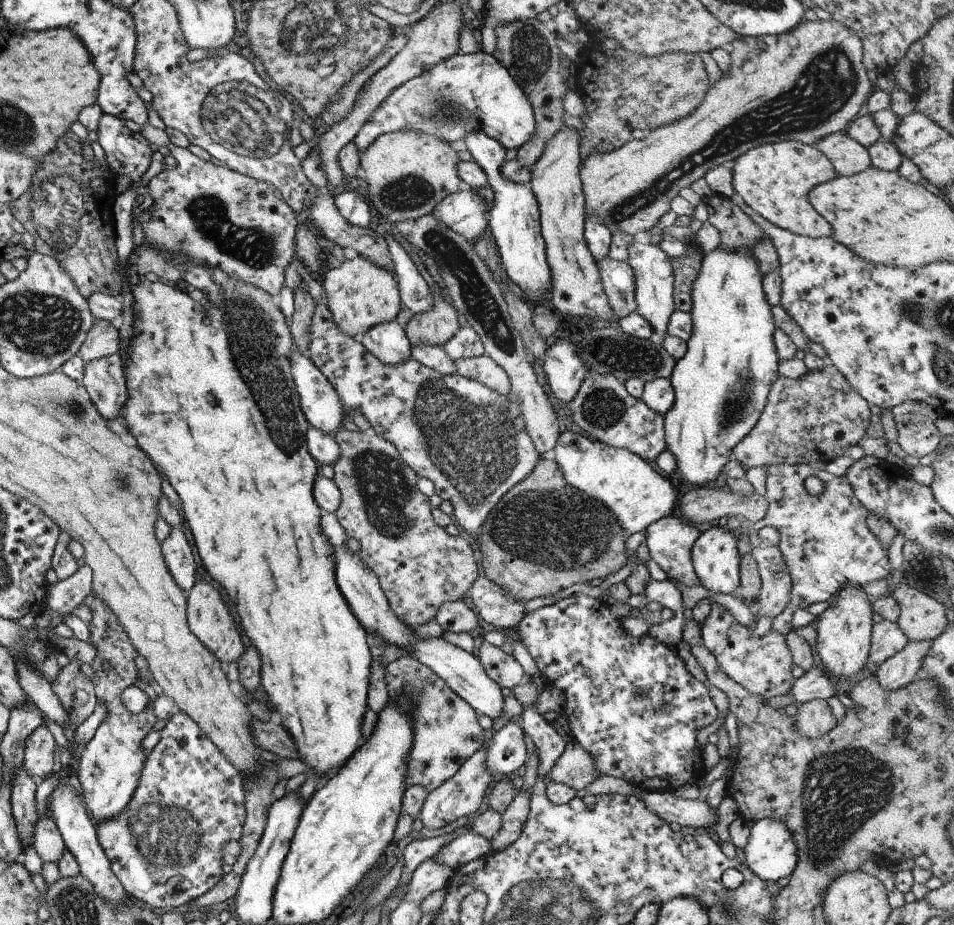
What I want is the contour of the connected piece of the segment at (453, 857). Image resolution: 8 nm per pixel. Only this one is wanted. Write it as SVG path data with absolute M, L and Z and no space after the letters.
M471 830L467 834L458 836L452 842L444 844L433 858L448 868L457 869L464 866L466 862L482 858L490 853L492 851L490 841Z

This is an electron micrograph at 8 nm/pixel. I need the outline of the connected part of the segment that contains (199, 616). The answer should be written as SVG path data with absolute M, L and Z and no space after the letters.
M202 580L190 590L187 597L187 620L192 634L196 635L225 668L230 662L237 662L241 654L244 654L244 644L240 641L240 634L226 602L222 600L222 594L208 582Z

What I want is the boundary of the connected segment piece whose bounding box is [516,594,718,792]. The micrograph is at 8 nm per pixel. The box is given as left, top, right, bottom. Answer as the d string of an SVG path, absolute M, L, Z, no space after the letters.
M583 594L572 595L571 597L560 599L556 604L540 607L525 613L522 620L517 624L516 629L522 644L530 652L538 670L542 676L546 676L546 681L550 686L555 687L564 694L566 702L562 714L568 720L571 736L580 744L592 758L594 758L594 768L600 774L607 774L615 778L622 778L626 782L631 782L643 790L657 790L662 792L674 792L684 784L692 782L692 776L696 774L696 762L700 760L703 747L698 744L697 734L706 726L712 724L718 718L718 710L708 693L708 688L703 682L698 681L686 669L685 660L681 652L672 646L658 642L650 635L634 638L624 632L619 618L614 618L610 613L609 600L586 596Z

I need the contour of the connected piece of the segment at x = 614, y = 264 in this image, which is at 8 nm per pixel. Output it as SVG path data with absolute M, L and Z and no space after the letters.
M612 257L596 260L598 272L608 304L617 319L627 317L635 311L635 276L627 262L614 260Z

